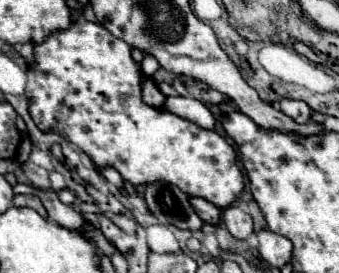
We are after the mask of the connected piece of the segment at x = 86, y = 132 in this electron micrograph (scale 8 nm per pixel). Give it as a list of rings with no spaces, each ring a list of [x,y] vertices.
[[[78,20],[66,30],[52,32],[44,42],[34,44],[34,64],[26,68],[26,74],[26,96],[30,100],[30,116],[34,124],[42,132],[56,132],[68,138],[78,150],[90,156],[98,170],[112,166],[134,186],[166,180],[188,196],[204,198],[222,210],[242,196],[244,174],[236,164],[234,148],[214,130],[204,130],[166,108],[152,108],[144,104],[140,94],[142,72],[130,56],[130,46],[112,36],[102,24]]]

